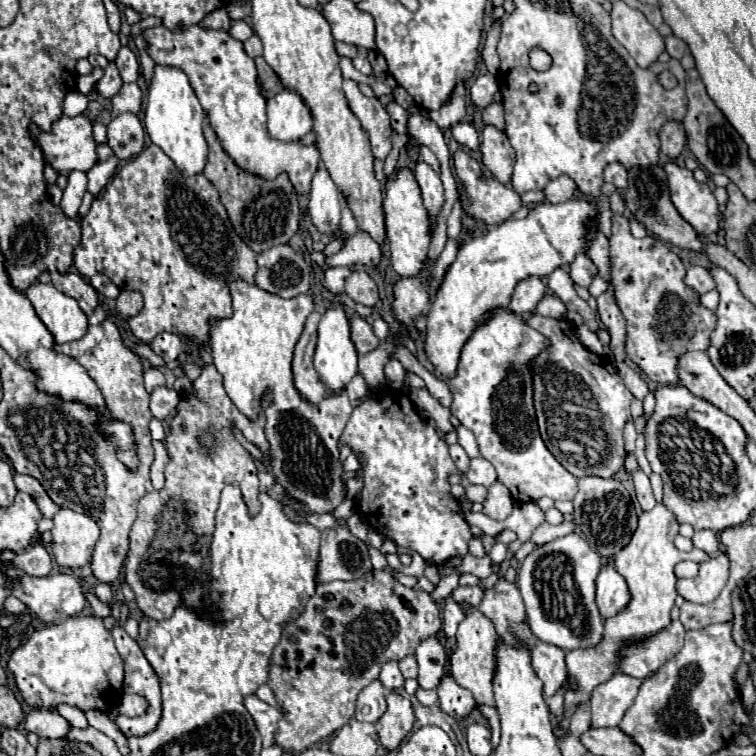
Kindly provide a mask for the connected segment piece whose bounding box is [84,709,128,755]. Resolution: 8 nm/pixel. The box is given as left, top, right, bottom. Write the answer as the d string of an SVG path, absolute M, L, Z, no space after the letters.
M90 709L90 711L84 711L84 715L86 715L86 719L88 719L88 723L90 723L92 727L100 729L102 733L106 733L108 737L112 737L112 739L116 741L116 745L118 745L118 749L120 749L120 753L122 753L122 755L126 755L126 753L128 753L126 737L120 733L120 729L116 729L116 725L108 719L108 715L106 715L106 713L100 713L98 709Z

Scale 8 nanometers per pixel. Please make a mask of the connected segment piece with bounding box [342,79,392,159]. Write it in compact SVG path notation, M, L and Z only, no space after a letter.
M346 79L344 85L342 85L342 89L346 93L346 99L350 103L352 113L358 117L358 121L362 123L362 127L370 135L372 155L376 159L386 159L386 155L392 149L392 143L390 143L392 127L390 127L390 115L388 115L388 111L382 107L382 103L376 97L368 99L366 95L362 95L356 81Z

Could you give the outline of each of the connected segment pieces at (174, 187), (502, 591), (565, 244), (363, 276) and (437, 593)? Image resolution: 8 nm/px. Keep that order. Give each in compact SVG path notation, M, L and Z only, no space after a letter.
M156 145L146 147L112 177L112 181L96 195L80 225L82 239L74 251L74 265L78 273L88 279L96 273L104 273L118 285L118 289L142 293L144 307L134 319L130 319L130 327L144 343L150 343L162 331L186 335L196 345L206 343L210 319L224 319L232 315L228 283L236 279L252 283L258 269L256 253L232 229L226 209L220 203L218 189L202 173L196 173L196 177L176 173L172 159Z
M498 577L496 587L484 589L484 601L478 609L494 623L496 633L508 643L524 643L532 649L534 639L526 625L526 611L520 591L514 583Z
M574 197L558 205L544 201L530 209L524 219L508 219L460 247L428 311L424 351L434 365L436 377L448 381L456 375L462 345L476 325L488 319L492 309L508 307L518 281L530 276L547 277L558 267L570 265L578 253L588 249L588 233L598 229L598 213L596 203L586 197Z
M356 269L352 271L352 275L346 279L346 293L356 301L356 303L362 303L362 305L376 305L378 303L378 287L374 283L374 279L362 271L362 269Z
M444 567L444 577L436 585L436 589L432 593L432 599L436 603L442 603L446 597L450 597L452 591L458 587L458 579L460 579L460 575L454 571L454 567Z

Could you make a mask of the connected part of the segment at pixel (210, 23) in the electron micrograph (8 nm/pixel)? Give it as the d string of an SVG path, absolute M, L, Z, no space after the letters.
M216 9L212 13L208 13L202 21L200 21L200 27L206 27L206 29L228 29L230 27L230 17L226 13L226 9Z

